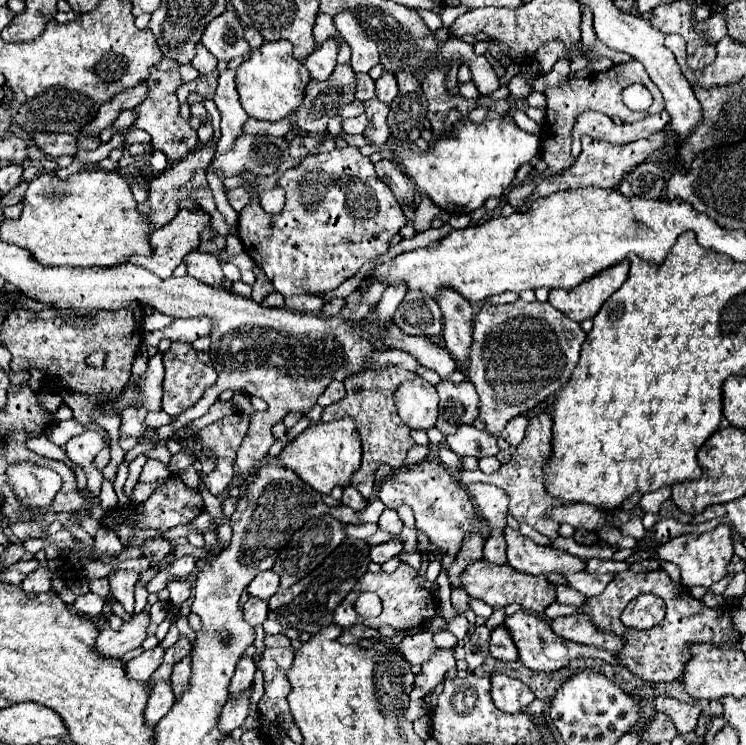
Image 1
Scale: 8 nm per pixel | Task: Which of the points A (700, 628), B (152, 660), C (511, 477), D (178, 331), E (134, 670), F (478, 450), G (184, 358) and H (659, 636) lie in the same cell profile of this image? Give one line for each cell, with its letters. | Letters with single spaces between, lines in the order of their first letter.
A H
B E
C
D
F
G

